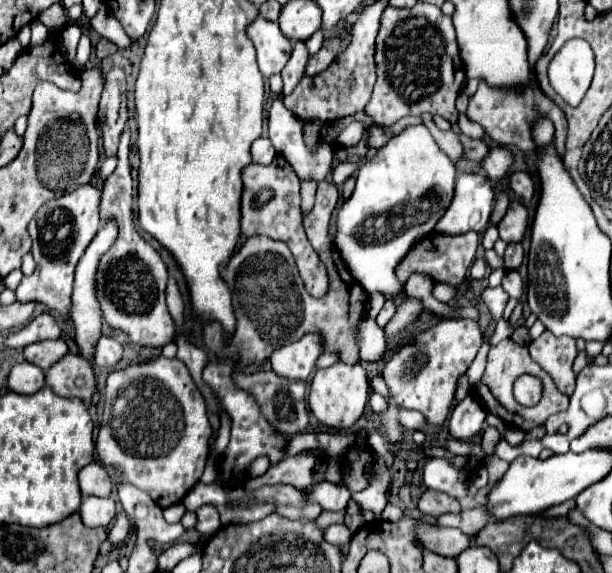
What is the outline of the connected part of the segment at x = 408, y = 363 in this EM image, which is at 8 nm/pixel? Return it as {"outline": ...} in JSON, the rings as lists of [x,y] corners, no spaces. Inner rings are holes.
{"outline":[[[446,319],[434,327],[418,333],[410,345],[402,347],[396,355],[392,355],[386,361],[382,377],[384,377],[386,385],[390,387],[394,401],[390,401],[390,407],[384,413],[380,425],[390,443],[398,443],[402,439],[402,425],[398,423],[398,417],[396,417],[396,405],[420,411],[432,425],[444,423],[444,419],[454,403],[456,381],[468,369],[472,359],[476,357],[480,343],[482,343],[482,331],[478,327],[478,321]]]}

